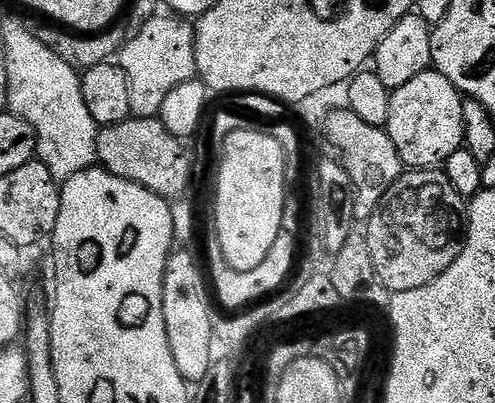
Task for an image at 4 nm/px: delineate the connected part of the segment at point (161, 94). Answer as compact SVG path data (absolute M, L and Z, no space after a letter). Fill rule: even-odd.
M155 16L148 20L140 32L127 37L120 51L120 65L128 82L130 113L136 118L159 117L168 92L180 84L195 81L198 72L195 27L178 16L162 17Z

